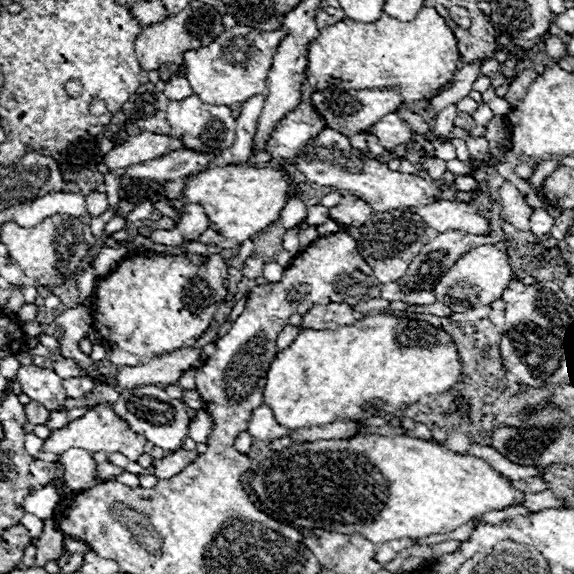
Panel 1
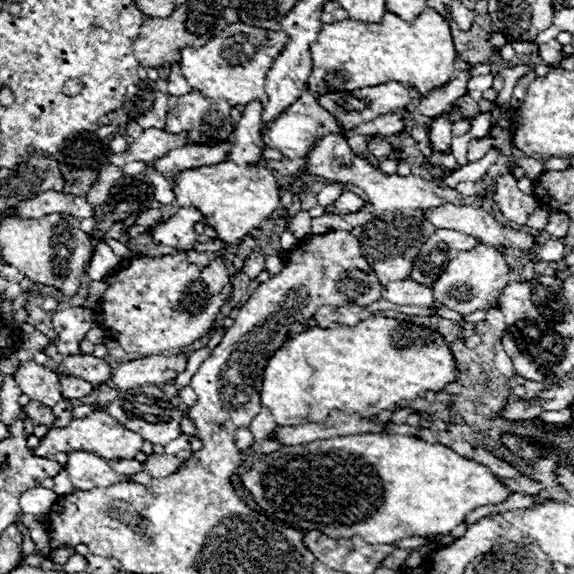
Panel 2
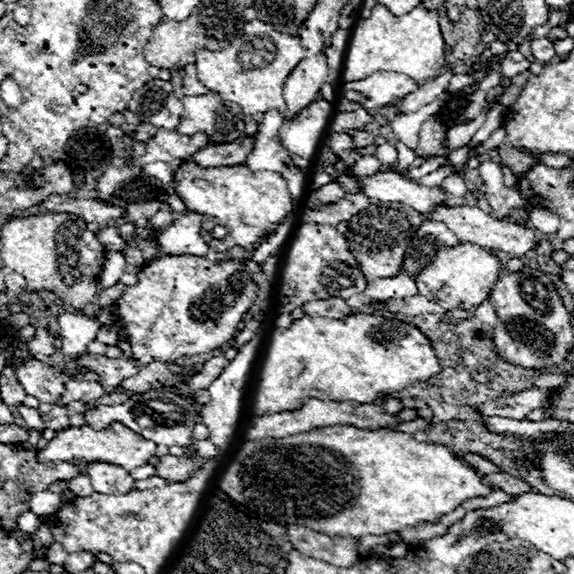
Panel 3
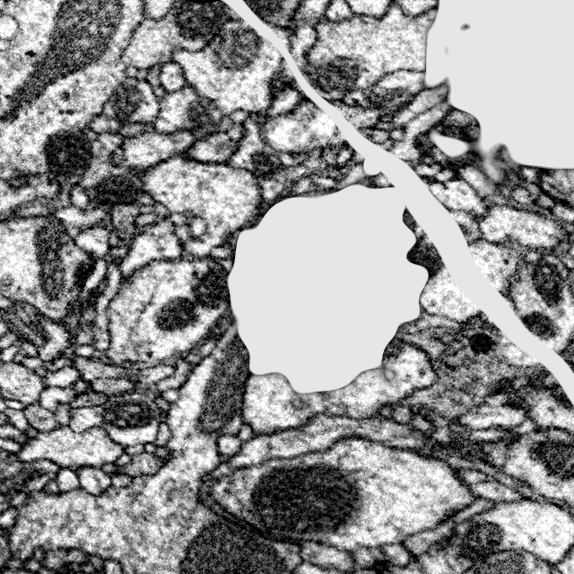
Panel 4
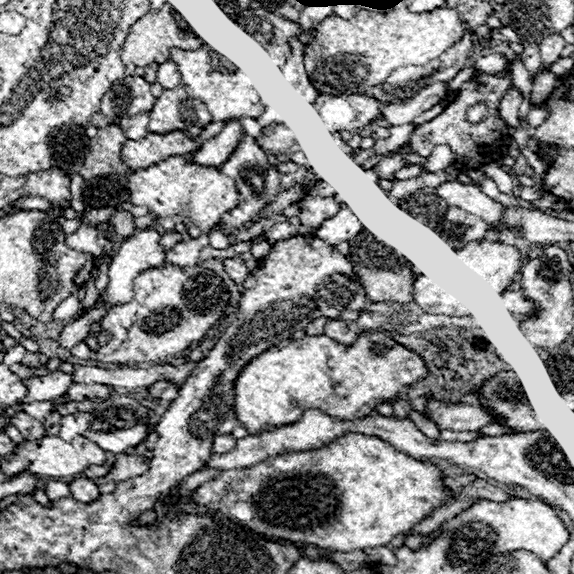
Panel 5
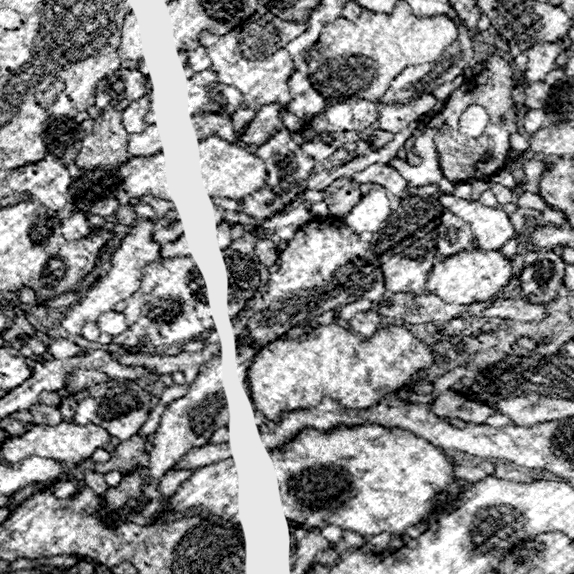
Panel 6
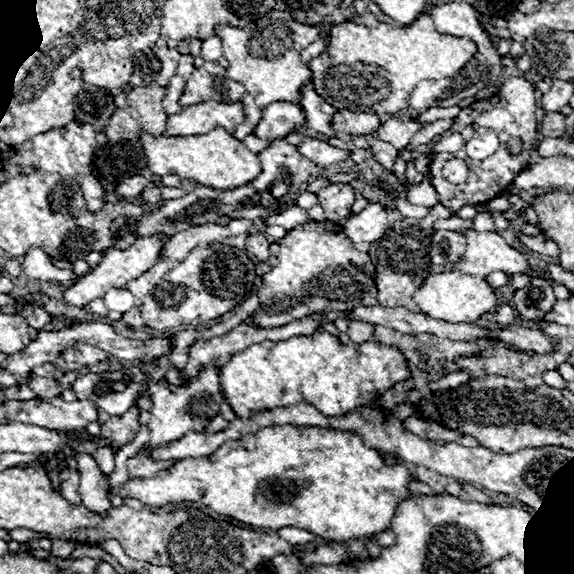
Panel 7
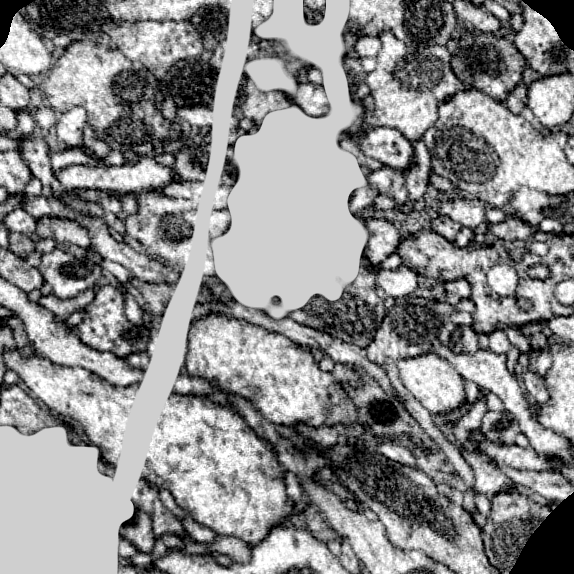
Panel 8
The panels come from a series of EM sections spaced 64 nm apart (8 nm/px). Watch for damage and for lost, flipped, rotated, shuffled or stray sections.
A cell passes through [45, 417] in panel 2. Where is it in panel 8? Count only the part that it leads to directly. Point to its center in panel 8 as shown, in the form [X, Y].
[20, 245]

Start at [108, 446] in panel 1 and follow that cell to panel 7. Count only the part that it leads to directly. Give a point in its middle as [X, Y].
[57, 415]

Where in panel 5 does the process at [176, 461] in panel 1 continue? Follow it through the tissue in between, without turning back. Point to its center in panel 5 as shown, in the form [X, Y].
[126, 466]

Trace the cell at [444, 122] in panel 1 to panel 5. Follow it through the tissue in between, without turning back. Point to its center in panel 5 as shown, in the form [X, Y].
[441, 158]

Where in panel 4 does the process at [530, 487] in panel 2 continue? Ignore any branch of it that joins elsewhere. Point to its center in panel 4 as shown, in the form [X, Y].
[494, 491]

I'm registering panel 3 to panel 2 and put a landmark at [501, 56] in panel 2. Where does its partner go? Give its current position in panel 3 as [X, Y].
[491, 53]

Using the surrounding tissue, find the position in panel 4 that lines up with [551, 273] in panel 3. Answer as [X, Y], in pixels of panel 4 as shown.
[568, 267]

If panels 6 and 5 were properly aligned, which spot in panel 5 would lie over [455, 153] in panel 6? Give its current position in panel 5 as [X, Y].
[457, 146]

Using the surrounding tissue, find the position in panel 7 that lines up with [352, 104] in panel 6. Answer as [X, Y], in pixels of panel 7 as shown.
[360, 113]

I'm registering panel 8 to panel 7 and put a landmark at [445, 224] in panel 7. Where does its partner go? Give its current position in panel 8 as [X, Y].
[466, 321]

